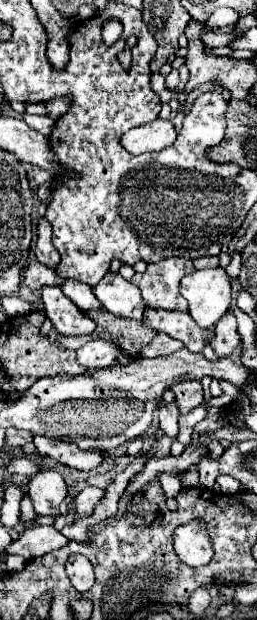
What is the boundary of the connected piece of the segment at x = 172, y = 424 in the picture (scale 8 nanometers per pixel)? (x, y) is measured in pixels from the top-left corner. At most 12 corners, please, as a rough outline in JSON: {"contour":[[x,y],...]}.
{"contour":[[164,404],[158,408],[160,430],[178,436],[178,406]]}

